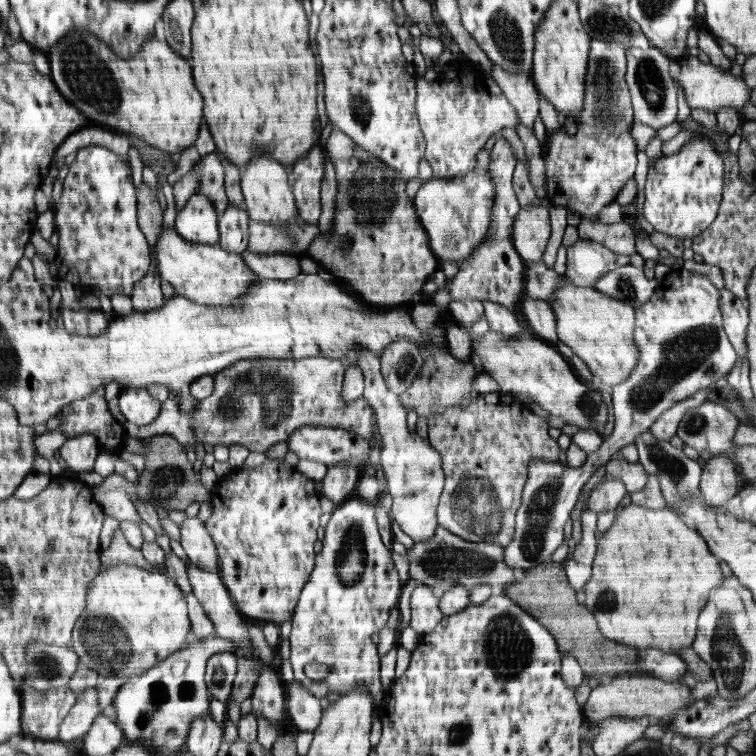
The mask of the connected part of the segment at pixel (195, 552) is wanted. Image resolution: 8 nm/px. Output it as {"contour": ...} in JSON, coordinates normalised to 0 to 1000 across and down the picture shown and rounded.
{"contour":[[[262,684],[245,685],[238,696],[241,716],[238,717],[251,743],[269,757],[288,758],[292,743],[288,737],[287,722],[283,721],[280,706]]]}

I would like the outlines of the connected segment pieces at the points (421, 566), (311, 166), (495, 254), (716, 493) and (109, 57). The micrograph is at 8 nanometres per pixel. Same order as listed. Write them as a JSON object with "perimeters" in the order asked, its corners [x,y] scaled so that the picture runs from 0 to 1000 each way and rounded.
{"perimeters":[[[[579,696],[573,713],[563,718],[549,718],[548,724],[540,728],[541,766],[549,766],[554,772],[569,775],[579,790],[585,790],[601,775],[616,775],[622,779],[632,772],[644,772],[649,779],[649,787],[667,787],[677,770],[684,766],[679,753],[667,745],[667,728],[668,724],[659,720],[612,714]]],[[[423,190],[410,196],[409,205],[386,220],[394,286],[413,298],[421,296],[425,286],[425,245],[431,220],[430,200]]],[[[667,181],[656,183],[656,188],[648,198],[648,214],[646,226],[655,241],[657,259],[652,272],[648,306],[635,328],[628,332],[619,347],[608,351],[606,361],[593,374],[593,386],[598,397],[608,394],[630,394],[630,397],[646,397],[667,405],[684,417],[688,397],[693,389],[693,344],[685,336],[677,321],[677,296],[683,283],[688,280],[688,271],[677,242],[677,229],[684,212],[677,202],[675,189]]],[[[944,603],[931,611],[934,616],[929,619],[926,627],[926,648],[929,659],[934,667],[952,672],[960,667],[976,648],[976,631],[974,631],[974,620],[971,620],[972,611],[963,603]]],[[[95,42],[62,74],[75,118],[119,164],[180,177],[229,208],[257,193],[271,156],[266,122],[257,114],[249,82],[220,54],[198,48],[181,74],[167,78],[156,75],[130,48]]]]}

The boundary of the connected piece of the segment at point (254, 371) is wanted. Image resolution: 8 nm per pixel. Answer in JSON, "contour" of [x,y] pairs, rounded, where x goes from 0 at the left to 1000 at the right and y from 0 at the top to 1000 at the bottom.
{"contour":[[[339,474],[313,476],[298,489],[282,496],[283,516],[275,526],[262,530],[259,541],[249,549],[220,548],[220,534],[209,545],[209,553],[193,563],[167,558],[171,577],[197,581],[204,575],[228,575],[241,590],[259,585],[275,585],[282,591],[319,587],[333,598],[352,598],[357,590],[382,577],[394,566],[423,563],[468,567],[485,583],[497,579],[505,597],[505,575],[500,570],[495,541],[480,524],[455,532],[452,512],[458,488],[463,479],[458,474],[425,474],[365,476]]]}

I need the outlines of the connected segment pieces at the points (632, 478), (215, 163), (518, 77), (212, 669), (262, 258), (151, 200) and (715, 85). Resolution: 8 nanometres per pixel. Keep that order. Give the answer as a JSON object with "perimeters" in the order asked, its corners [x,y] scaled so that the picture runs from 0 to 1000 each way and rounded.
{"perimeters":[[[[821,594],[806,604],[804,611],[800,614],[802,626],[794,638],[810,634],[820,636],[828,642],[832,652],[852,648],[854,640],[857,640],[857,624],[852,622],[849,615],[837,615],[827,608]]],[[[288,201],[278,202],[263,210],[255,224],[262,228],[262,250],[259,258],[270,258],[278,262],[288,282],[294,282],[303,274],[303,262],[296,247],[298,231],[294,210]]],[[[661,87],[649,89],[649,102],[664,118],[665,128],[685,148],[690,165],[706,175],[706,161],[713,152],[713,131],[702,98],[675,98]]],[[[292,862],[279,868],[272,884],[272,905],[286,926],[298,933],[307,919],[308,899],[313,898],[313,868],[310,864]]],[[[328,331],[317,335],[325,351],[339,361],[340,368],[381,370],[399,362],[397,339],[385,336],[333,336]]],[[[188,241],[187,253],[181,259],[181,287],[185,304],[190,308],[196,323],[200,325],[198,335],[204,331],[204,323],[208,323],[209,315],[214,310],[214,294],[217,280],[206,259],[194,243]]],[[[907,74],[897,78],[899,95],[893,106],[896,116],[905,120],[905,127],[913,144],[931,144],[948,151],[955,143],[974,143],[980,148],[981,140],[993,130],[993,120],[981,103],[972,103],[958,90],[944,89],[940,83],[926,85],[921,74]]]]}

